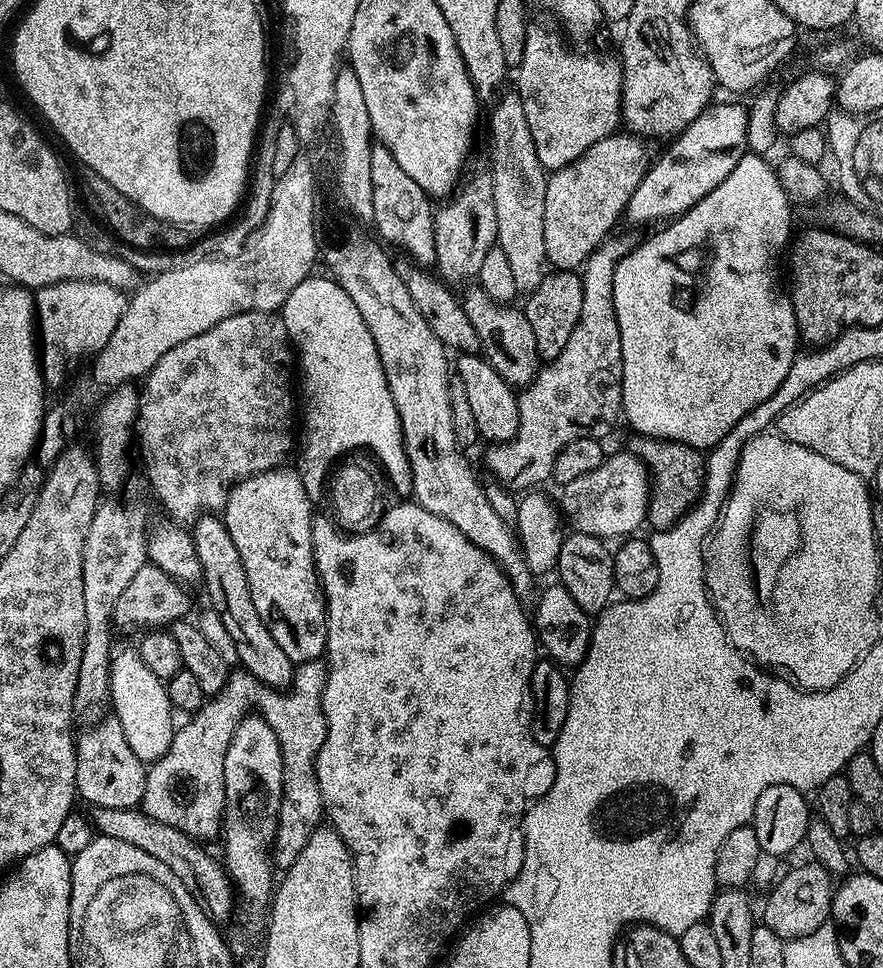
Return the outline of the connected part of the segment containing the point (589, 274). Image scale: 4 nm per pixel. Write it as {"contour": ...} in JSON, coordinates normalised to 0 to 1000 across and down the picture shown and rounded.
{"contour":[[[690,247],[681,251],[680,255],[666,265],[659,277],[657,290],[659,291],[659,324],[646,345],[646,353],[632,366],[632,370],[619,373],[608,383],[601,397],[588,406],[584,418],[587,419],[587,444],[580,455],[571,459],[557,459],[548,475],[558,488],[561,499],[565,503],[581,509],[589,510],[595,506],[606,505],[615,496],[625,496],[627,477],[632,469],[646,457],[655,452],[684,452],[684,449],[698,438],[698,430],[703,429],[704,414],[702,400],[707,394],[707,375],[704,374],[704,345],[700,341],[700,329],[695,320],[695,283],[698,273],[711,263],[713,253],[707,248]]]}

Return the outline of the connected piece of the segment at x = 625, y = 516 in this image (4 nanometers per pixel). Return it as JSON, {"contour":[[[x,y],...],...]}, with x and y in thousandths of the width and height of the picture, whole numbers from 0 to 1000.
{"contour":[[[715,466],[698,467],[690,470],[668,490],[659,490],[650,497],[638,501],[635,526],[640,536],[648,539],[651,549],[663,550],[665,554],[702,554],[711,556],[726,540],[730,540],[736,515],[736,489],[729,478],[716,470]]]}

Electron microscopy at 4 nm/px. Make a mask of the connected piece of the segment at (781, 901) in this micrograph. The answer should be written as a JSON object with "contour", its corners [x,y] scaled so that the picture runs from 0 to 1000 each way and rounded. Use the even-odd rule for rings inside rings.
{"contour":[[[916,890],[901,901],[892,901],[879,913],[879,918],[870,926],[865,934],[864,958],[877,961],[881,969],[889,973],[913,969],[913,965],[922,965],[931,956],[939,954],[943,945],[942,932],[945,929],[945,905],[929,892]]]}

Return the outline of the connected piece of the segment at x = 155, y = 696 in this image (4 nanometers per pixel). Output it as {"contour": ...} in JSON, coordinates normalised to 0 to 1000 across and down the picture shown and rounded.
{"contour":[[[153,673],[136,674],[133,678],[130,675],[125,682],[122,713],[126,735],[143,758],[143,767],[147,767],[147,775],[152,775],[154,782],[164,787],[183,783],[183,779],[190,777],[197,755],[194,750],[197,732],[190,723],[187,704],[170,696],[165,684],[161,684]]]}

